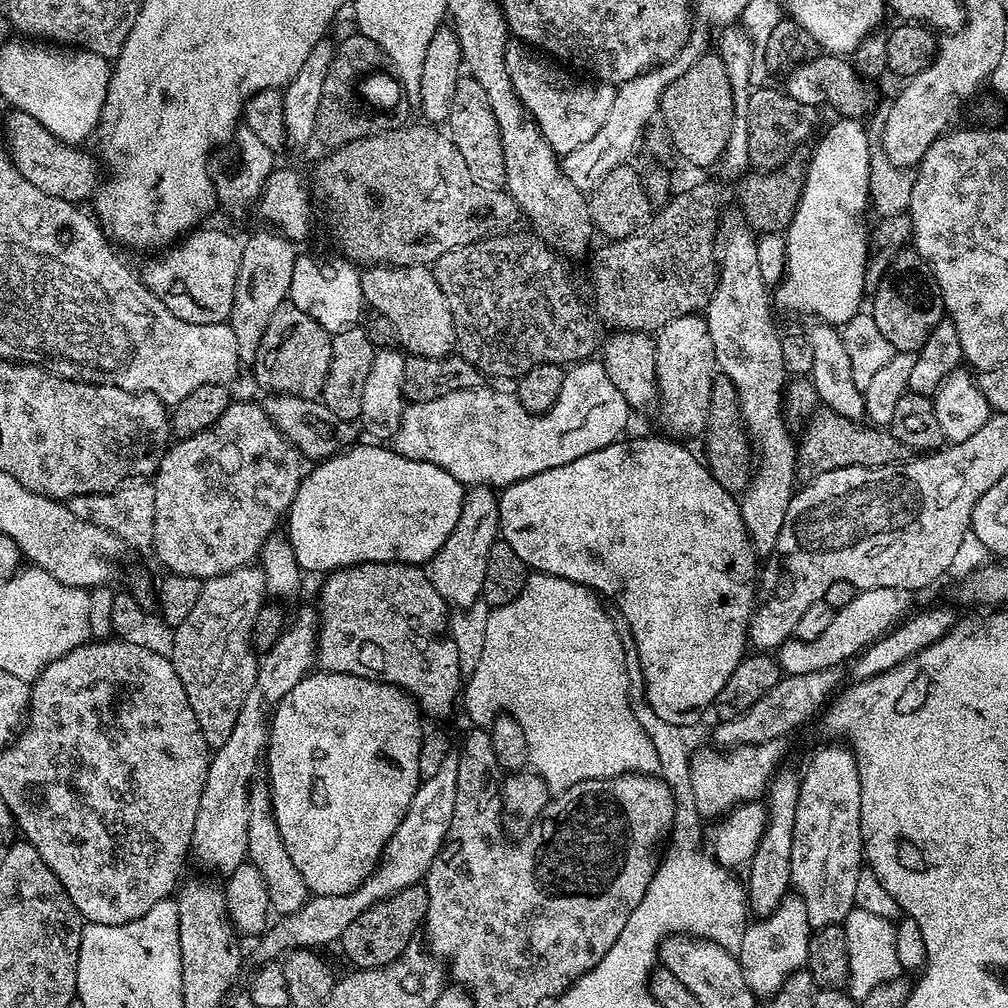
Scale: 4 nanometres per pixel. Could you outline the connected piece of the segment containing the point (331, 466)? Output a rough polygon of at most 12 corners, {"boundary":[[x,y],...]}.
{"boundary":[[376,442],[303,477],[305,573],[427,565],[466,488]]}

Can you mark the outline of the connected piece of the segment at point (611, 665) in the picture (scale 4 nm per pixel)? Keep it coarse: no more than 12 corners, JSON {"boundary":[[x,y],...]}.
{"boundary":[[529,571],[462,688],[553,793],[659,773],[593,589]]}

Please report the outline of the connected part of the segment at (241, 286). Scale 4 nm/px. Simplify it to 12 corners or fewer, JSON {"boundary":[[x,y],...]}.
{"boundary":[[279,230],[243,241],[230,323],[255,361],[288,300],[297,245]]}

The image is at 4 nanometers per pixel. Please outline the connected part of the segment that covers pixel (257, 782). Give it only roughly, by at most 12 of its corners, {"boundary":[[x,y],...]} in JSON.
{"boundary":[[264,778],[248,785],[248,854],[271,911],[310,897],[290,862]]}

